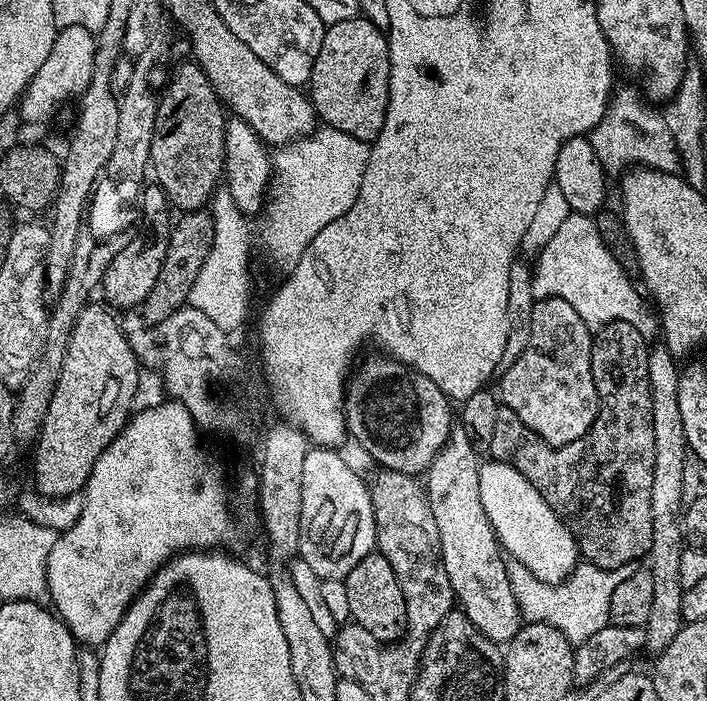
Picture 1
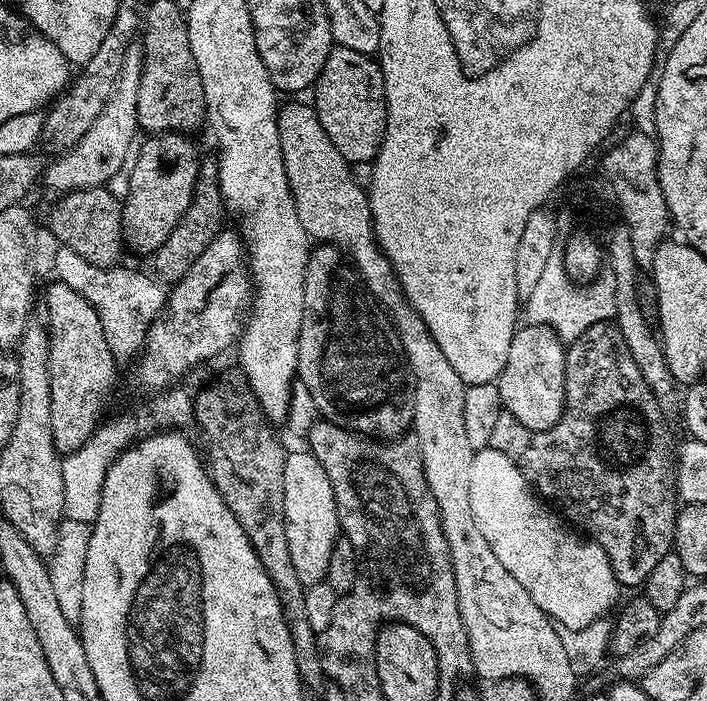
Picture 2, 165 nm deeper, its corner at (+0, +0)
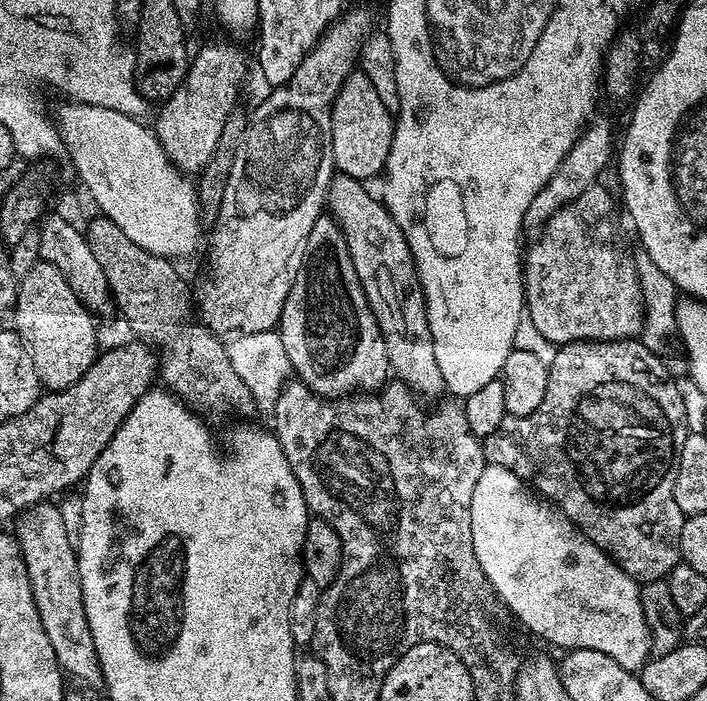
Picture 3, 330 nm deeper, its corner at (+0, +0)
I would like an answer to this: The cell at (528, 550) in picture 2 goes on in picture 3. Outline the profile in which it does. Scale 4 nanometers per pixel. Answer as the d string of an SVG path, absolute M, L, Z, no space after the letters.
M488 464L482 470L482 476L474 489L473 504L470 506L470 530L474 542L474 554L476 561L480 563L480 570L485 581L492 583L494 591L500 595L500 600L533 632L541 636L548 644L557 644L560 650L571 650L581 648L582 650L598 650L606 654L606 658L614 658L618 666L622 666L628 672L639 673L640 669L648 663L652 647L650 646L650 634L646 626L646 618L642 614L642 602L640 601L640 584L631 580L621 570L611 556L608 556L594 542L590 542L580 533L575 524L571 524L564 513L557 510L549 501L541 498L529 485L525 484L510 470L506 470L497 464Z

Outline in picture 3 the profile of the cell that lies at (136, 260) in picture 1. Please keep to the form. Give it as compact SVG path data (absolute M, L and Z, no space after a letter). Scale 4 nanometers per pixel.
M224 40L204 44L200 53L191 57L188 73L184 75L184 81L178 85L175 94L159 105L160 113L156 116L154 131L160 139L160 145L181 172L199 173L204 164L210 162L228 116L237 111L240 83L247 72L248 64L238 45L227 44Z

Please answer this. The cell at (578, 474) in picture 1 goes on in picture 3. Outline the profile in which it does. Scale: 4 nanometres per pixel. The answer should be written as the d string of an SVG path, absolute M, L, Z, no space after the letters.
M639 338L631 340L579 340L573 344L559 345L554 354L554 360L548 365L546 378L546 395L542 398L538 410L534 414L525 416L505 416L502 426L494 430L494 434L483 437L482 443L485 458L488 464L497 464L510 470L531 486L543 499L551 502L565 518L575 524L590 542L594 542L605 554L615 560L618 567L626 573L631 580L647 582L649 580L662 580L667 577L674 566L681 563L680 539L682 526L685 522L683 510L674 502L674 482L676 481L676 467L680 461L682 442L688 437L685 407L681 395L678 394L673 374L668 373L666 365L660 361L661 357L651 352L643 345Z

